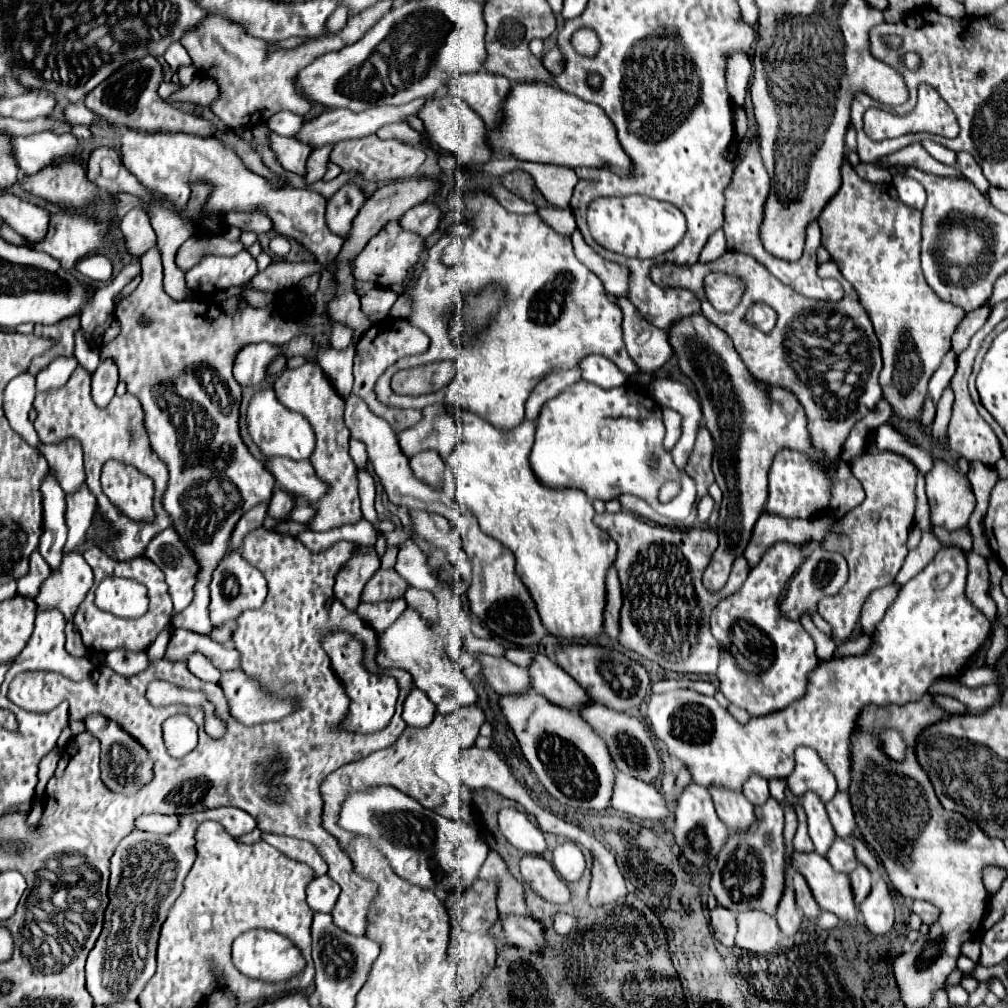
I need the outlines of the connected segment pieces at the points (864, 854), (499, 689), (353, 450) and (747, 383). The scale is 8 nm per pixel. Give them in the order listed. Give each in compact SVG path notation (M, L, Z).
M853 837L853 845L855 845L855 855L857 855L857 859L859 859L859 863L863 863L863 865L867 865L871 871L877 871L877 859L873 857L873 853L869 851L869 847L865 845L865 841L863 839L857 839L857 837Z
M477 653L477 661L481 665L481 675L495 693L507 695L529 689L529 675L523 667L517 667L503 657L493 657L487 653Z
M351 438L349 454L358 468L365 468L368 462L366 446L363 442Z
M703 313L689 315L689 319L679 319L667 329L667 335L675 357L679 359L679 369L695 385L695 391L701 399L705 425L715 441L713 473L717 485L723 491L723 503L717 523L719 547L703 573L703 583L707 589L719 589L719 583L725 583L725 573L731 571L733 559L743 555L753 525L765 509L765 499L769 495L767 475L777 451L801 451L815 459L815 465L829 475L833 483L829 513L833 517L843 517L853 507L861 505L865 501L865 491L841 457L829 459L813 447L805 409L801 407L799 399L785 387L757 381L737 355L731 337L713 325Z

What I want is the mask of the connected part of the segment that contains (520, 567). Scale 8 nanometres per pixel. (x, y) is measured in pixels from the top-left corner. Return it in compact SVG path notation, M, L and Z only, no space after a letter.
M453 407L461 427L461 443L453 449L449 465L455 473L457 501L463 501L479 521L485 535L501 541L517 559L517 575L525 583L531 599L535 601L537 613L543 627L553 637L569 641L591 641L603 633L603 611L605 611L605 579L609 567L615 563L617 543L593 523L593 505L579 489L547 489L543 487L531 467L529 451L533 445L535 425L531 421L521 423L509 433L493 429L479 417Z

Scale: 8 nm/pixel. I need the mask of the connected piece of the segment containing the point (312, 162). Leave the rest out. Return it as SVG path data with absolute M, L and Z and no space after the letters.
M331 145L311 153L311 157L307 159L307 175L305 175L307 183L317 183L323 179L327 171L327 163L329 163L329 153L331 153Z

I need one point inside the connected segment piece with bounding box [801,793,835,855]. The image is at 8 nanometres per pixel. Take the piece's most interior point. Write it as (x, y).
(821, 831)

